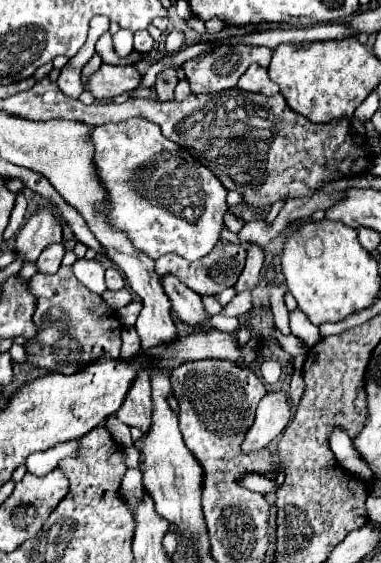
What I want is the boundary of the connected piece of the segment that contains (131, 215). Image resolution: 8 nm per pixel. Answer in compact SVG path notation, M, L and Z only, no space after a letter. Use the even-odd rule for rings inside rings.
M124 120L118 124L94 126L90 142L94 144L94 168L106 192L104 214L110 228L122 230L132 246L152 256L152 260L168 252L176 252L186 260L200 260L214 248L224 224L222 218L228 210L226 188L188 150L168 140L158 124L148 120Z

